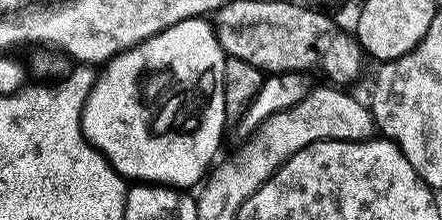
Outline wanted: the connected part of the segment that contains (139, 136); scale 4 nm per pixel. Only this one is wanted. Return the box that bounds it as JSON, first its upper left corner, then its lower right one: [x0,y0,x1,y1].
[83,17,228,188]

